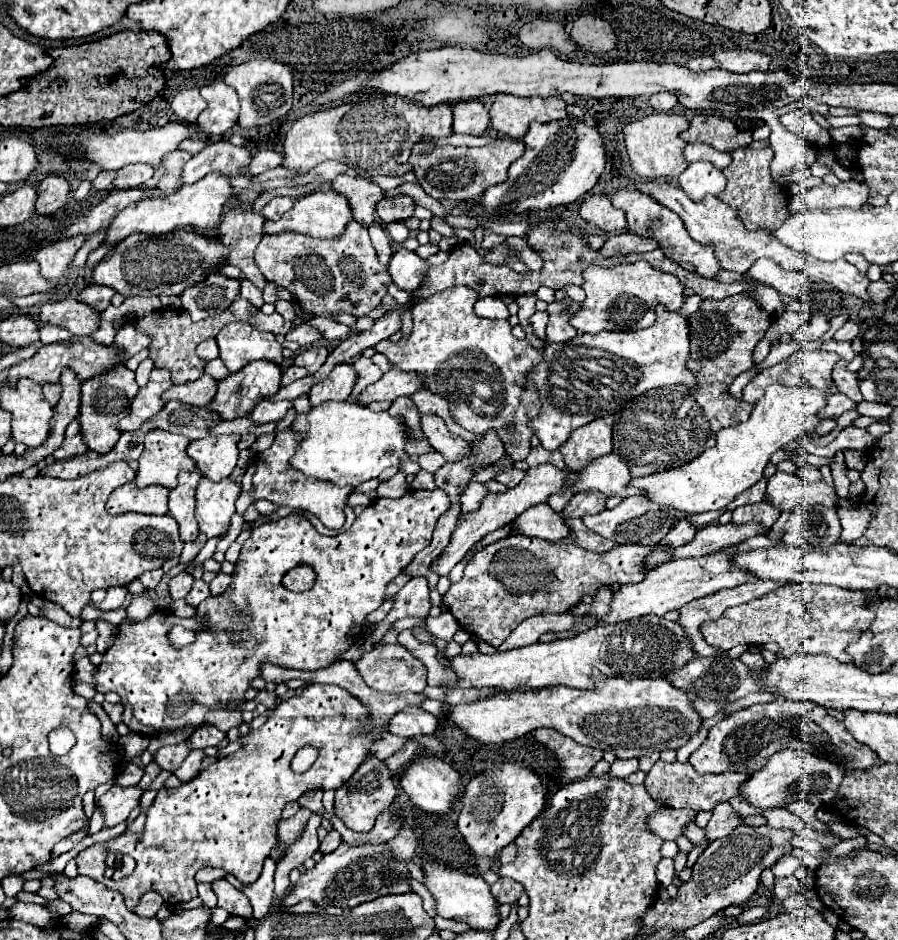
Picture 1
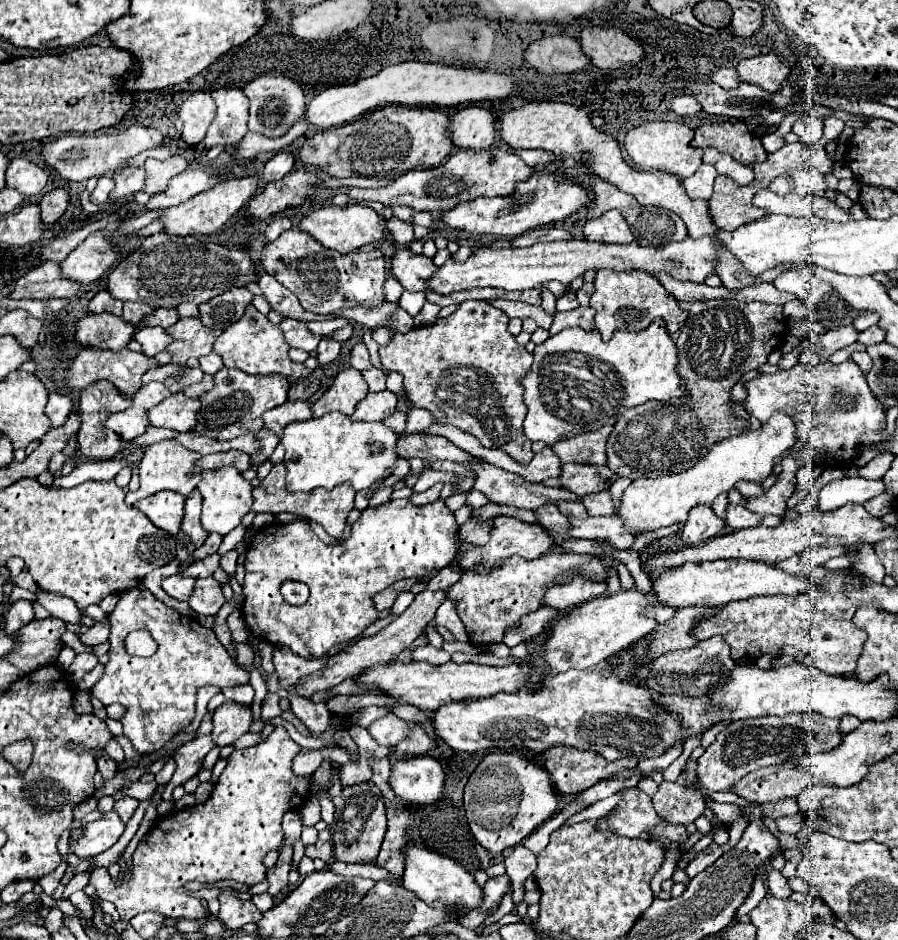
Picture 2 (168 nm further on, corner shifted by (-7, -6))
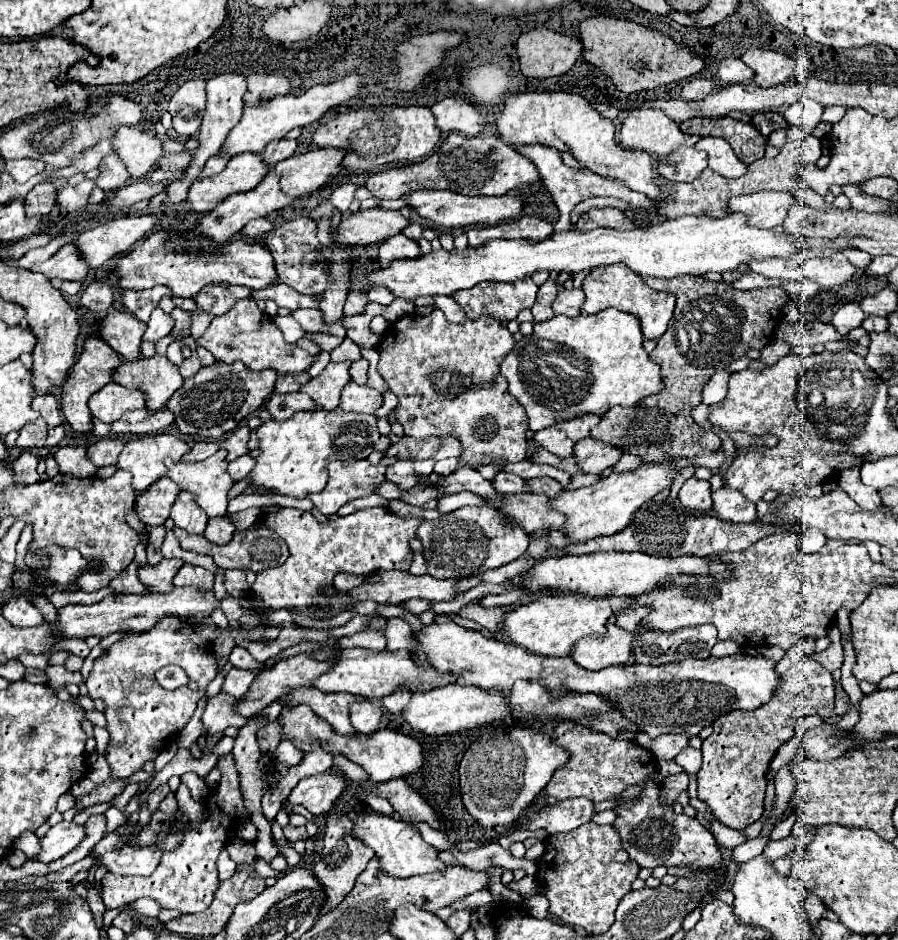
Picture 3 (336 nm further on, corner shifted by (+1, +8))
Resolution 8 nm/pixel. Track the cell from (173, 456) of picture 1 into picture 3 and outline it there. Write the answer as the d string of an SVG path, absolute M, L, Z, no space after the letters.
M171 433L141 435L131 439L119 455L117 467L133 475L133 489L139 493L167 475L167 465L177 463L191 447Z

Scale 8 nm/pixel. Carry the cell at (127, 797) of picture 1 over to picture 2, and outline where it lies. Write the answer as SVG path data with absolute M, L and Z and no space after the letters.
M115 811L105 813L105 817L83 825L83 835L75 841L71 841L71 851L79 857L79 859L87 859L87 857L95 857L103 851L107 851L109 847L115 845L115 841L121 837L121 833L125 831L125 825L121 823L119 815Z

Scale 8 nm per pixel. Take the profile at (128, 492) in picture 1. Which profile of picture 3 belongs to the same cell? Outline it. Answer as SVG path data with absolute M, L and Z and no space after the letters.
M161 477L145 493L137 495L135 511L145 525L163 525L169 517L169 509L179 495L179 487L169 477Z

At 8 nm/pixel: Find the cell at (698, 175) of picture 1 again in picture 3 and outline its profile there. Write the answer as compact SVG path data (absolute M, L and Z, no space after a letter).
M679 147L657 163L657 173L673 183L695 181L699 173L707 167L707 153L695 147Z

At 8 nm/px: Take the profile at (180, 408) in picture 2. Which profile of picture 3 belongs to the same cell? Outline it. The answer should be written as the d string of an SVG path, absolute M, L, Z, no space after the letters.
M163 407L155 413L143 409L131 409L127 411L119 421L111 423L111 433L115 435L145 435L145 433L157 433L173 423L175 415Z

